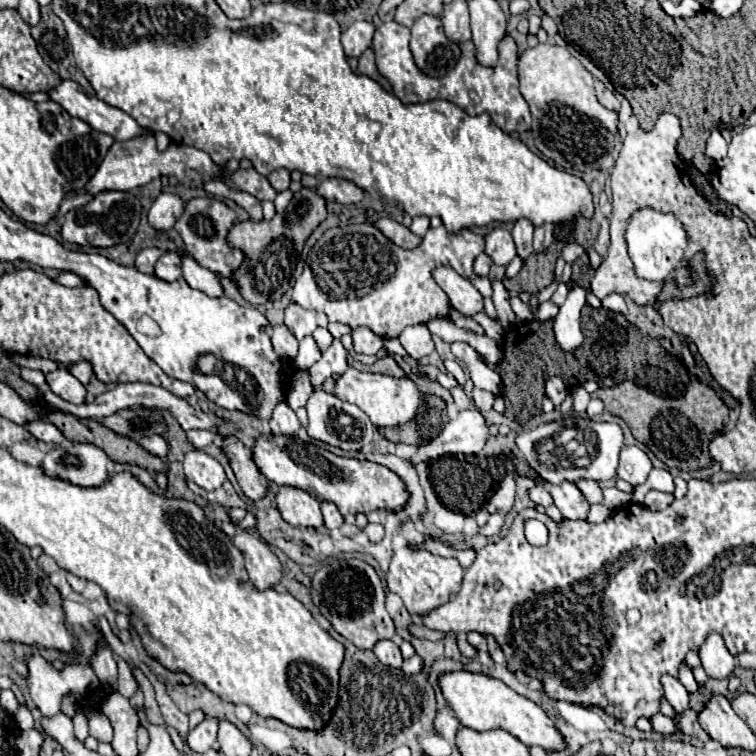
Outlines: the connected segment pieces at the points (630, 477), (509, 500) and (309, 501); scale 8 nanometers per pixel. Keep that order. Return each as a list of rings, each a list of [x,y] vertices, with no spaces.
[[[624,446],[620,450],[618,478],[630,482],[632,486],[638,486],[646,482],[650,470],[652,470],[652,462],[644,450],[640,450],[638,446]]]
[[[504,474],[504,478],[500,480],[500,486],[494,490],[494,494],[490,496],[490,500],[486,502],[486,510],[490,512],[490,514],[494,514],[494,512],[500,512],[500,514],[506,514],[510,508],[512,508],[512,504],[514,504],[514,480],[512,480],[512,476],[508,476],[508,474]]]
[[[280,486],[274,500],[282,518],[292,526],[318,528],[324,524],[318,500],[310,496],[306,490],[294,486]]]

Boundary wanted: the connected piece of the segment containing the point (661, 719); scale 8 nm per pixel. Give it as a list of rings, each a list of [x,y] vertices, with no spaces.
[[[660,712],[650,718],[650,724],[652,724],[652,728],[654,728],[656,732],[660,732],[660,734],[664,734],[664,736],[668,736],[668,734],[672,734],[672,732],[676,730],[674,720],[668,718],[668,716],[664,716],[664,714],[660,714]]]

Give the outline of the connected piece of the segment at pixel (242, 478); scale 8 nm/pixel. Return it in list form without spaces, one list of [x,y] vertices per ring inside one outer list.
[[[226,438],[222,440],[222,448],[224,452],[230,456],[232,460],[232,470],[244,490],[244,494],[252,500],[258,500],[266,494],[268,488],[268,480],[260,474],[260,470],[256,468],[256,464],[252,462],[252,452],[250,448],[242,446],[236,438]]]

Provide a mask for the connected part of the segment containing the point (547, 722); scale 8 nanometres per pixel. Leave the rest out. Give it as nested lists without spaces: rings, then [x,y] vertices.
[[[454,670],[440,674],[438,686],[442,690],[444,700],[452,708],[454,716],[462,726],[474,728],[474,730],[492,730],[502,728],[516,736],[526,746],[542,746],[544,750],[560,750],[564,746],[560,732],[554,728],[552,720],[546,716],[546,712],[534,704],[532,700],[518,696],[514,690],[510,690],[502,680],[492,678],[482,672],[468,672],[468,670]]]

